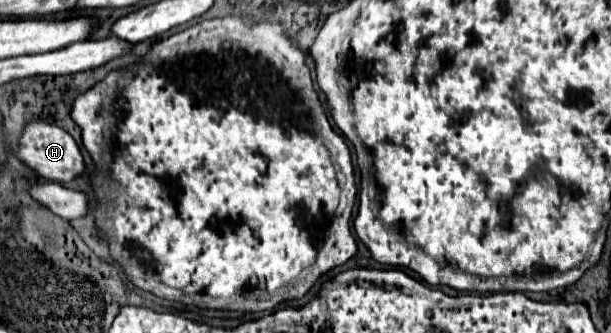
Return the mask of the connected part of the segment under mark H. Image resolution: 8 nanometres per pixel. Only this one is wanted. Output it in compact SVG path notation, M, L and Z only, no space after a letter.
M44 122L26 124L26 128L20 136L18 158L24 164L28 164L32 170L36 170L38 176L42 176L46 180L54 180L54 182L70 182L70 180L78 178L80 174L84 174L84 170L86 170L86 162L80 154L80 148L74 142L74 138L66 130L52 126L52 124L44 124Z

